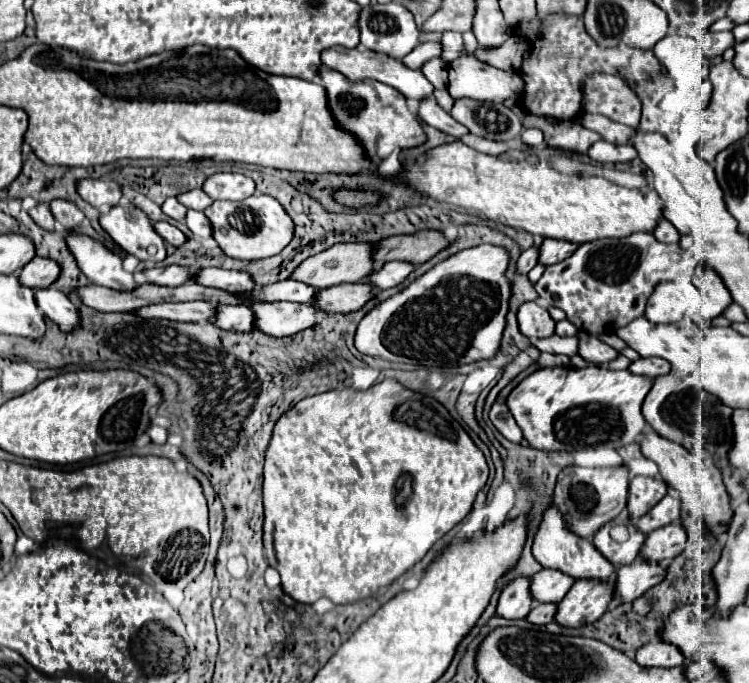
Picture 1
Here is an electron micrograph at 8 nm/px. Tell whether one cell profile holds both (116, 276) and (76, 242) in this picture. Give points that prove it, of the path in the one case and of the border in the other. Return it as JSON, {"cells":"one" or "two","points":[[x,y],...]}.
{"cells":"one","points":[[113,274],[109,267]]}

